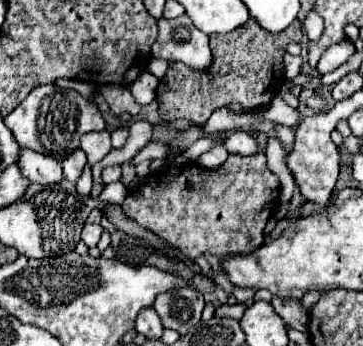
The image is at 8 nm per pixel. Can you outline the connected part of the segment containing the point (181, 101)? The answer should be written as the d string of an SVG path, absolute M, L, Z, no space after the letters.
M253 19L227 35L213 35L213 63L207 71L191 71L187 65L169 63L169 69L157 87L161 117L165 121L187 117L195 125L203 127L209 115L227 103L237 101L247 109L267 105L279 93L285 81L281 71L281 57L285 53L283 47L287 43L301 43L301 35L303 31L299 21L293 21L293 25L289 25L283 33L273 35L261 29Z

